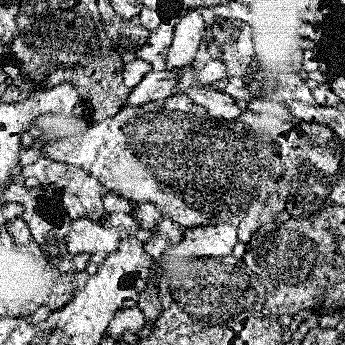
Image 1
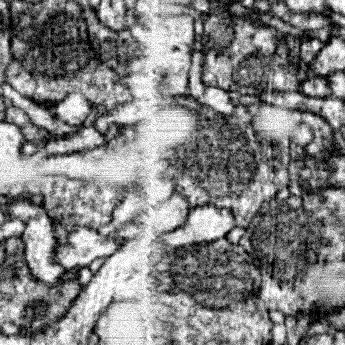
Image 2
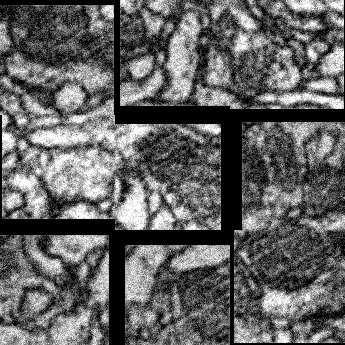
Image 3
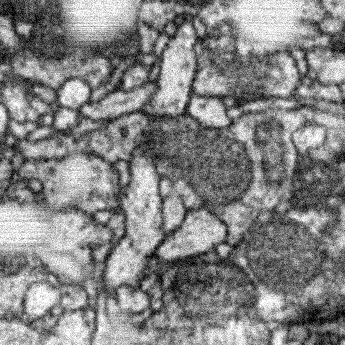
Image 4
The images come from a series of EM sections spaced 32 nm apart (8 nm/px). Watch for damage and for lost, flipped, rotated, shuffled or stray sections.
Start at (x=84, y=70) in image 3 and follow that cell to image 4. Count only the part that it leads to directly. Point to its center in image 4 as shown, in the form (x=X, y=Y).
(x=51, y=20)

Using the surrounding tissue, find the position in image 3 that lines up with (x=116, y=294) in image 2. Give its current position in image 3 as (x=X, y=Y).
(x=133, y=303)

